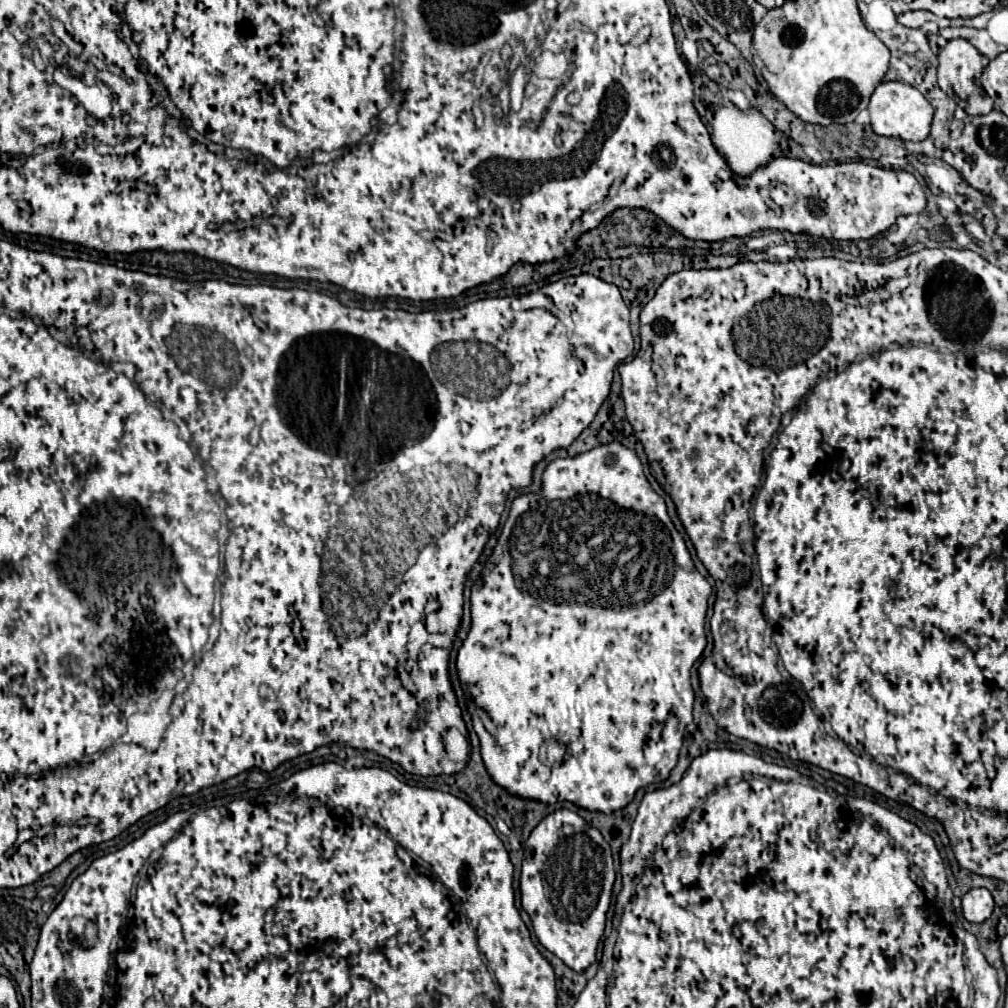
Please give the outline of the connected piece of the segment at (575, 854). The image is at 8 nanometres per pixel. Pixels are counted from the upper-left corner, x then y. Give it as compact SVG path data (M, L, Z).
M559 809L547 815L529 835L525 843L523 875L521 875L521 905L527 911L539 943L557 955L567 967L581 973L597 959L597 945L605 931L605 919L611 905L615 883L615 867L611 847L603 835L585 823L583 817L569 809Z

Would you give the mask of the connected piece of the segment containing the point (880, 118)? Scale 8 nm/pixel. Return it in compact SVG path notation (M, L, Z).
M887 81L877 85L877 89L873 91L869 103L869 115L871 115L871 127L877 135L895 137L903 141L923 141L925 137L929 137L931 131L933 107L915 87L901 81Z

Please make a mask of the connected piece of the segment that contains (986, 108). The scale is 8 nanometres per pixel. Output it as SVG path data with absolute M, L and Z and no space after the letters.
M965 39L947 41L947 45L939 51L939 87L961 105L969 115L987 115L993 109L993 99L979 85L979 77L983 73L983 55Z

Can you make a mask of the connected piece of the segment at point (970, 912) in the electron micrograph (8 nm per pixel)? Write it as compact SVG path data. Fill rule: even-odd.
M971 889L963 895L963 915L969 923L983 923L995 909L995 901L987 889Z

